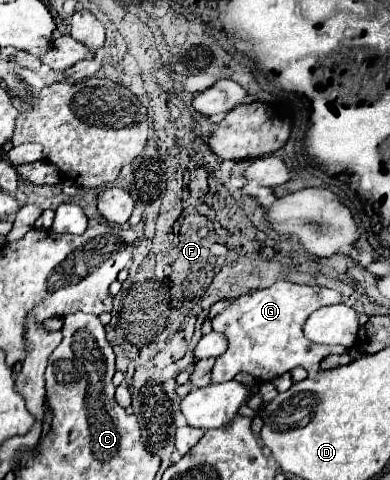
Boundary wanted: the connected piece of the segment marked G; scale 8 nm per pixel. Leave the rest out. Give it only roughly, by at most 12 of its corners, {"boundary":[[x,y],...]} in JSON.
{"boundary":[[278,281],[212,319],[228,337],[212,381],[308,375],[342,345],[304,337],[334,289]]}

